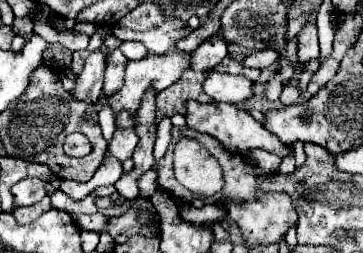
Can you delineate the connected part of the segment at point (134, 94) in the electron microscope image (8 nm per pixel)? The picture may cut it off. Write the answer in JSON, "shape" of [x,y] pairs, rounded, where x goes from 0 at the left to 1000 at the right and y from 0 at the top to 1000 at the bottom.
{"shape":[[[474,198],[468,213],[446,213],[446,221],[419,213],[419,221],[391,229],[391,237],[353,245],[347,292],[342,292],[342,340],[336,340],[336,356],[325,356],[325,372],[309,372],[309,379],[281,372],[281,387],[231,451],[231,466],[248,474],[259,451],[270,451],[270,435],[259,435],[259,427],[281,427],[281,419],[303,419],[309,443],[314,443],[314,458],[325,458],[336,435],[358,435],[364,451],[375,451],[375,443],[380,443],[380,419],[391,411],[391,387],[397,387],[402,356],[424,348],[430,372],[446,364],[446,356],[457,356],[457,348],[463,348],[474,324],[485,324],[485,316],[501,300],[501,285],[518,277],[518,269],[523,269],[523,213],[496,206],[496,198]]]}

